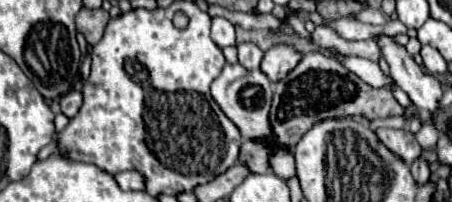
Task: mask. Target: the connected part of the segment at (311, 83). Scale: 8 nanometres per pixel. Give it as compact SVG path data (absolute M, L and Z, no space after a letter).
M319 51L307 53L301 57L299 65L273 87L273 107L271 107L271 125L279 143L293 149L303 137L303 133L321 119L365 115L369 119L397 117L403 115L403 107L391 95L387 87L375 89L361 81L355 73L345 69L333 57L327 57Z

